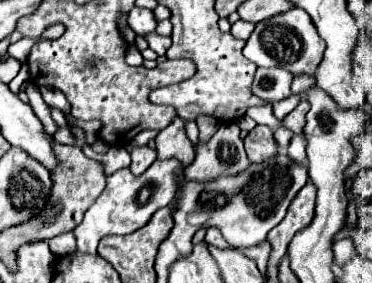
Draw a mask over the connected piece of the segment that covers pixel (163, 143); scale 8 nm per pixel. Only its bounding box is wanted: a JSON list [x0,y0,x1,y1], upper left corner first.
[157,116,195,194]

